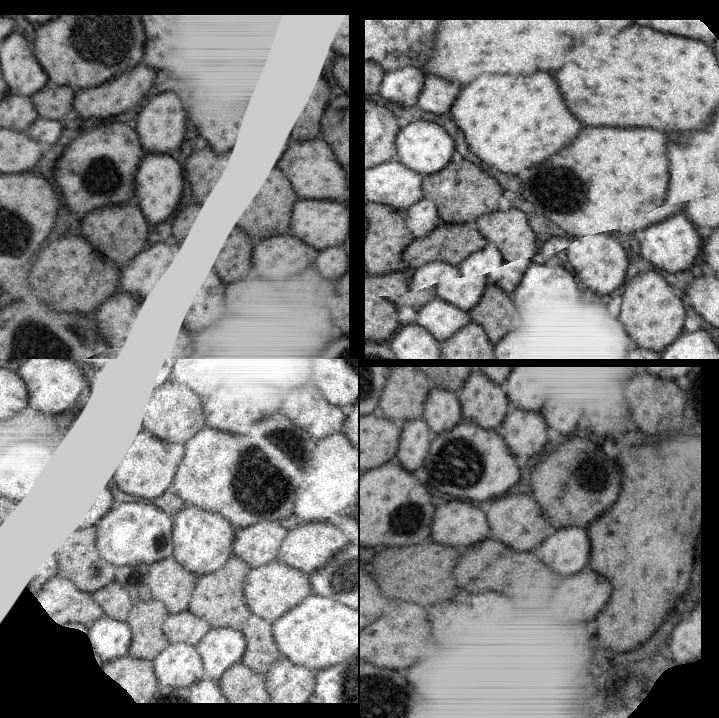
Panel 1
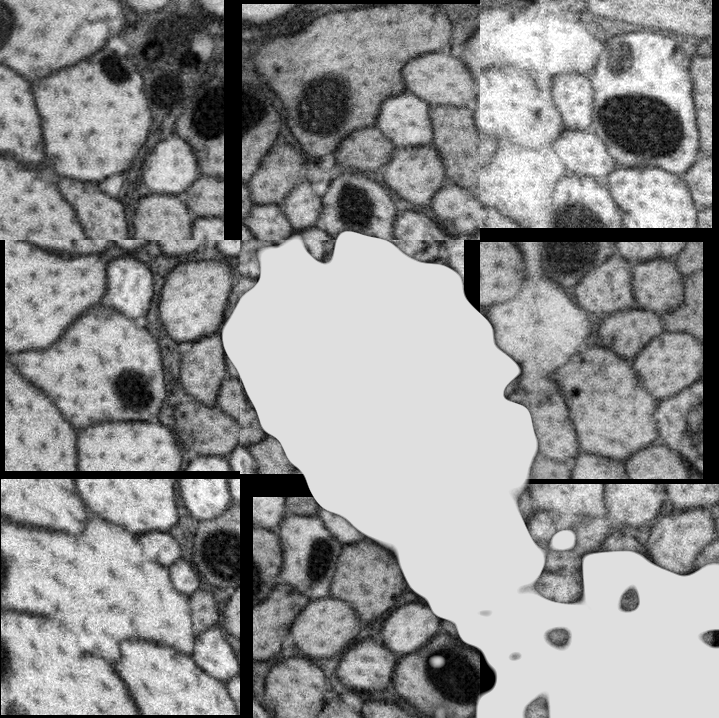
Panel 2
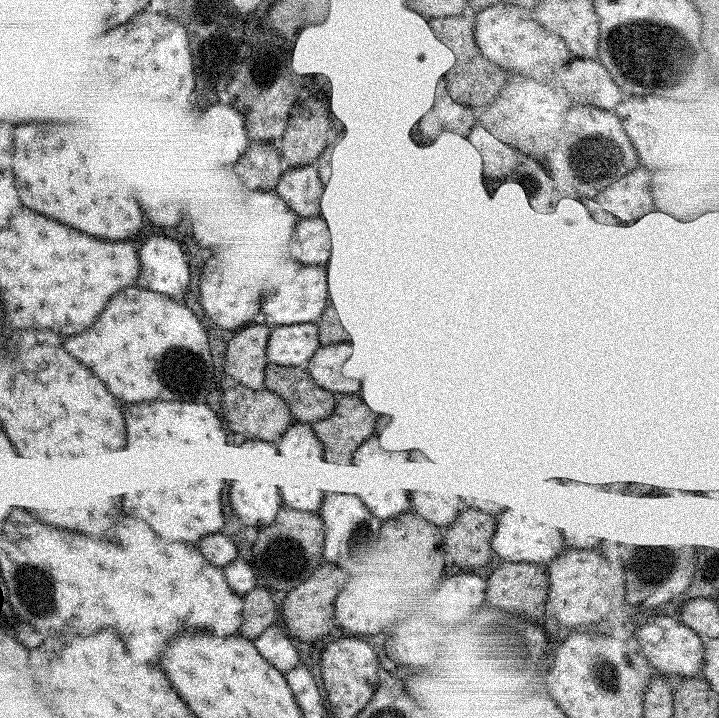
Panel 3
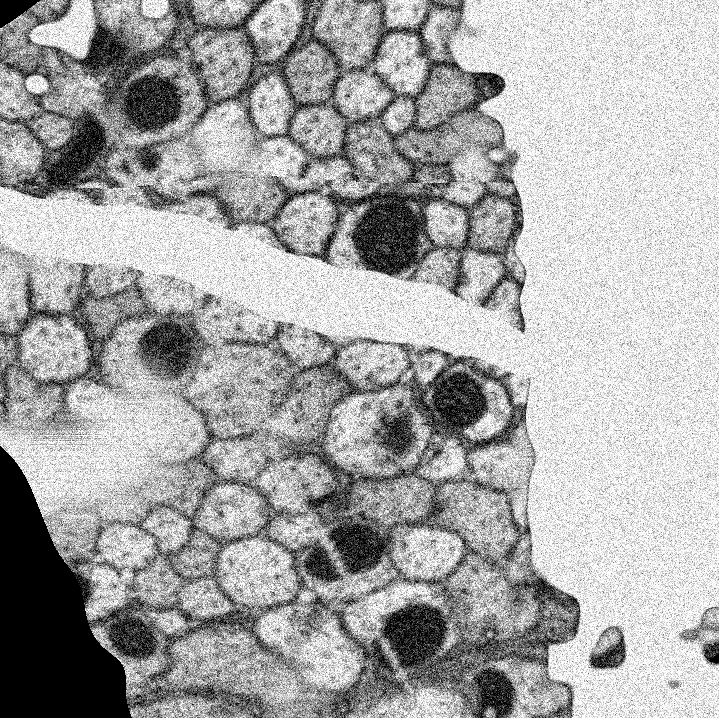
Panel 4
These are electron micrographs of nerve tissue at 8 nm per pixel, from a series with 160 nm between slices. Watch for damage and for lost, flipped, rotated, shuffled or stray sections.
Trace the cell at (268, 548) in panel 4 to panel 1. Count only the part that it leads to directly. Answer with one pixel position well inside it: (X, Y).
(315, 633)

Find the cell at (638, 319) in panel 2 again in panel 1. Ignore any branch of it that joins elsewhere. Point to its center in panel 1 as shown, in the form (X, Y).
(257, 546)

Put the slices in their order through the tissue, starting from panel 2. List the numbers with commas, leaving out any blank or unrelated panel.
2, 3, 1, 4

